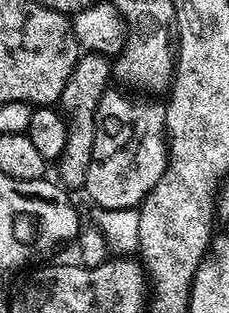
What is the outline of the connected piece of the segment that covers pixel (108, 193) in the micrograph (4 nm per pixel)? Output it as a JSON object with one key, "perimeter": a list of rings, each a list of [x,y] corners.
{"perimeter":[[[110,89],[103,93],[95,117],[95,145],[91,165],[83,188],[100,209],[137,207],[169,167],[169,144],[165,128],[166,104],[157,99],[144,99],[141,93],[128,95]]]}

